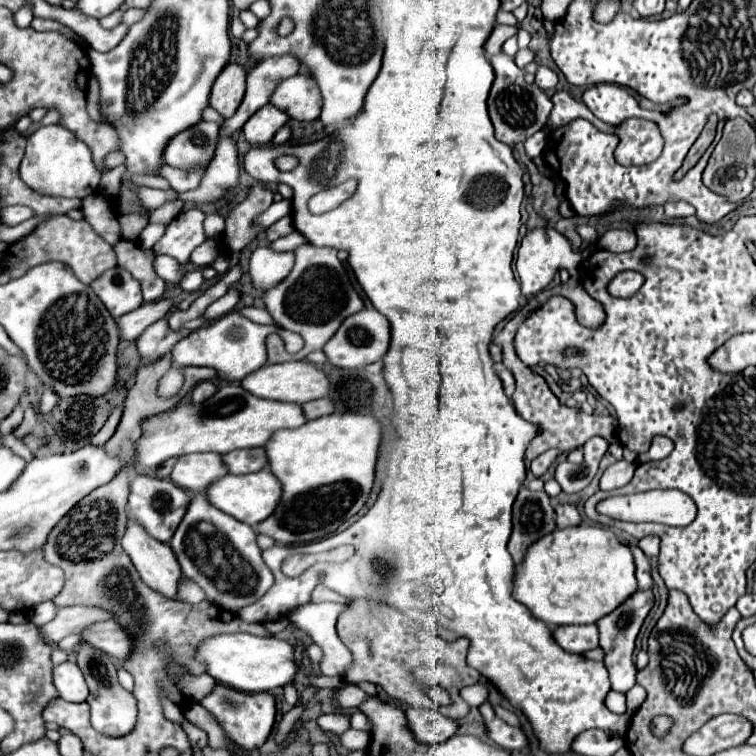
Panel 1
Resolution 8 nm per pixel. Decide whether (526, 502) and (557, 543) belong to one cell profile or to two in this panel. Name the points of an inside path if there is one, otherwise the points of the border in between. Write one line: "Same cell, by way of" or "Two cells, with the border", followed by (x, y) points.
Two cells, with the border (515, 566), (524, 562), (525, 555), (528, 553), (529, 547), (533, 546), (533, 543), (544, 538), (545, 535), (553, 534), (556, 528)

